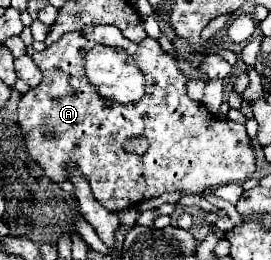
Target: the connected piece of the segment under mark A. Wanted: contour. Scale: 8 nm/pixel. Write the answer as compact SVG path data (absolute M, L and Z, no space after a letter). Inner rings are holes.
M84 26L82 30L64 34L44 52L34 52L32 60L38 64L44 78L36 88L28 90L18 104L18 124L24 130L24 146L28 154L42 166L44 174L56 182L68 180L66 160L70 158L88 180L94 198L106 210L120 212L132 204L140 204L142 200L162 196L164 192L182 190L186 194L200 194L212 186L244 182L254 174L254 148L246 128L232 120L214 118L202 104L190 100L186 94L188 78L180 70L178 60L164 52L154 38L134 44L124 38L116 26ZM96 44L120 46L136 62L144 74L144 98L140 98L140 102L128 102L128 106L120 106L120 102L108 102L108 98L100 98L100 94L96 94L96 88L84 74L84 56ZM136 136L144 136L148 140L148 152L142 156L124 150L124 142Z

